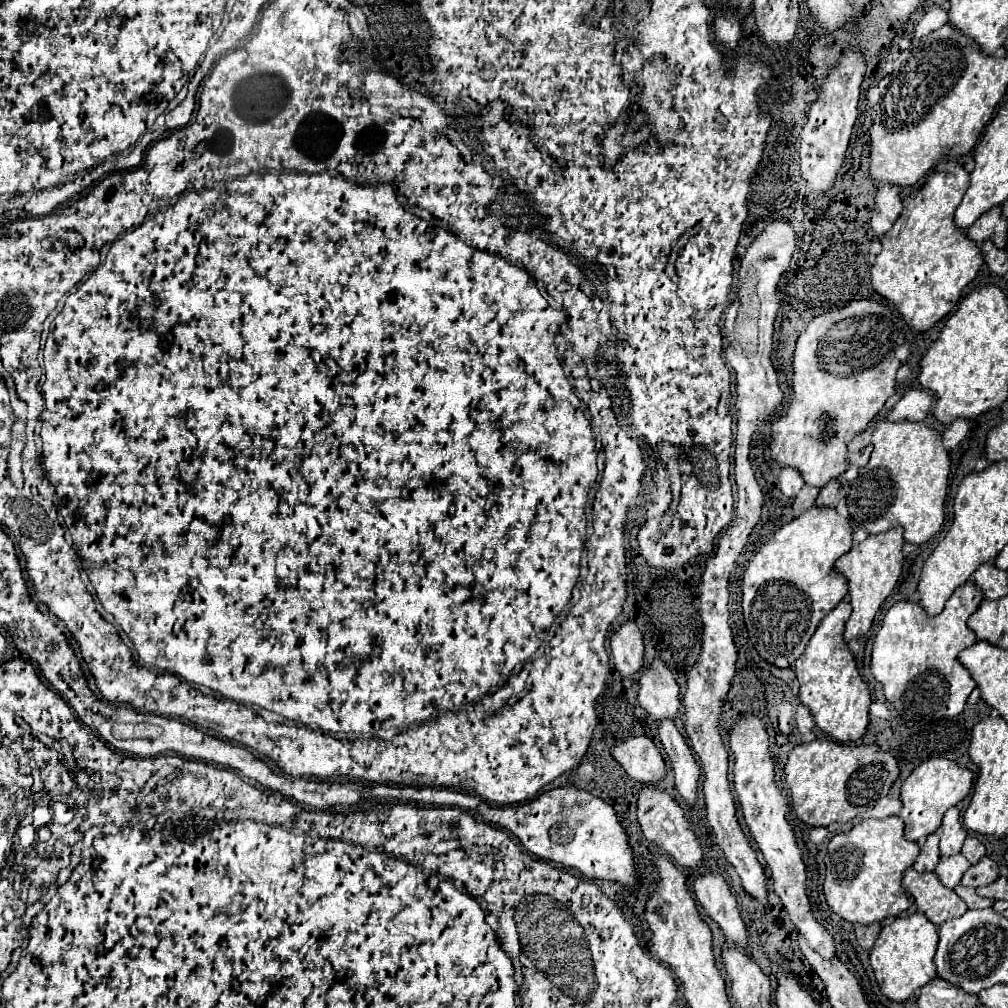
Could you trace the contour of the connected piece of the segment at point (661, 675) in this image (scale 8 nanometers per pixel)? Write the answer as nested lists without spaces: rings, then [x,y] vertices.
[[[654,658],[638,680],[638,702],[654,718],[674,718],[680,708],[680,688],[668,666]]]

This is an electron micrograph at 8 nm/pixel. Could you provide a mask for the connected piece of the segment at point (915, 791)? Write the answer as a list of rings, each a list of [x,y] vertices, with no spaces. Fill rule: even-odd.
[[[930,758],[926,762],[922,762],[902,782],[902,788],[900,788],[902,810],[898,816],[904,820],[904,838],[918,842],[920,838],[926,838],[928,834],[936,832],[942,822],[944,812],[968,796],[968,792],[972,788],[972,780],[974,780],[974,774],[968,768],[956,764],[954,760]]]

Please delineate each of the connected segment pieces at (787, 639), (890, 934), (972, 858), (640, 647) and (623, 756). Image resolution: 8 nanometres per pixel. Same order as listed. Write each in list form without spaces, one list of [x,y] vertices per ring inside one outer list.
[[[810,508],[798,518],[782,526],[750,560],[742,576],[742,614],[748,630],[748,638],[762,656],[762,660],[790,668],[794,660],[804,652],[820,620],[846,596],[846,578],[834,570],[834,562],[852,546],[850,522],[842,518],[834,508]]]
[[[916,912],[908,918],[896,918],[892,924],[884,926],[870,952],[870,966],[882,994],[892,1002],[904,1002],[914,996],[918,988],[928,984],[936,976],[936,968],[932,962],[936,944],[938,928],[928,918],[924,918],[922,912]]]
[[[968,836],[962,846],[962,856],[966,856],[970,864],[978,864],[980,858],[984,858],[984,854],[986,854],[986,848],[982,846],[982,842],[974,836]]]
[[[624,622],[618,630],[610,636],[610,654],[614,662],[614,670],[622,676],[632,676],[642,668],[644,644],[642,632],[634,622]]]
[[[632,736],[628,740],[618,740],[610,748],[610,754],[634,780],[656,784],[666,774],[662,754],[648,736]]]

